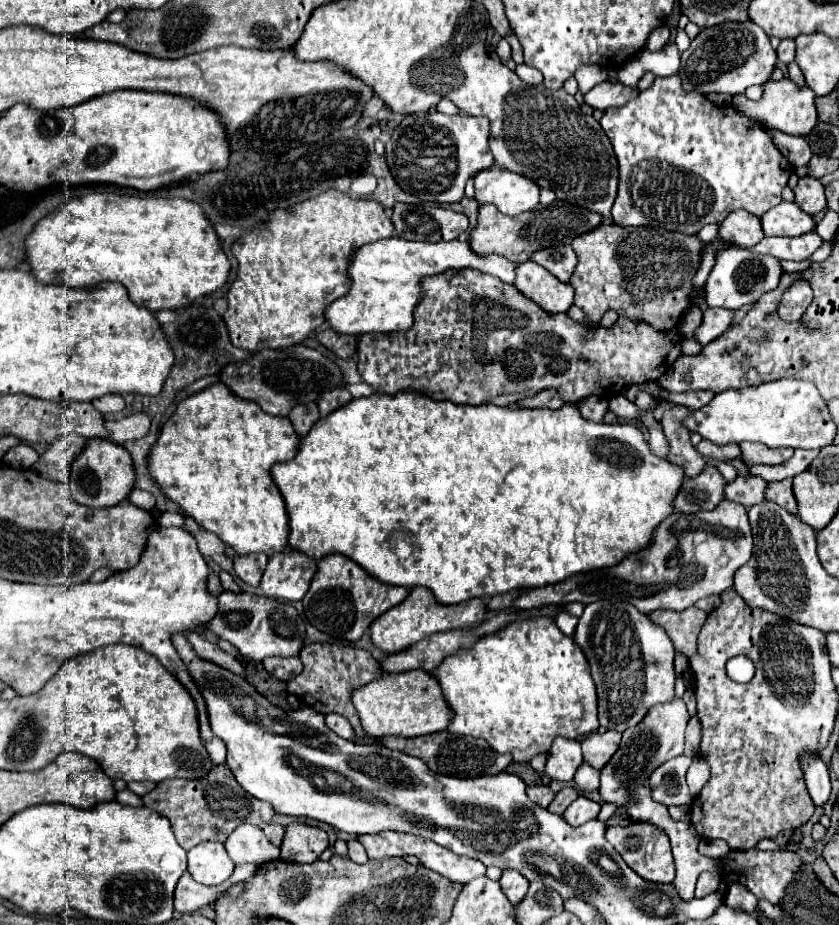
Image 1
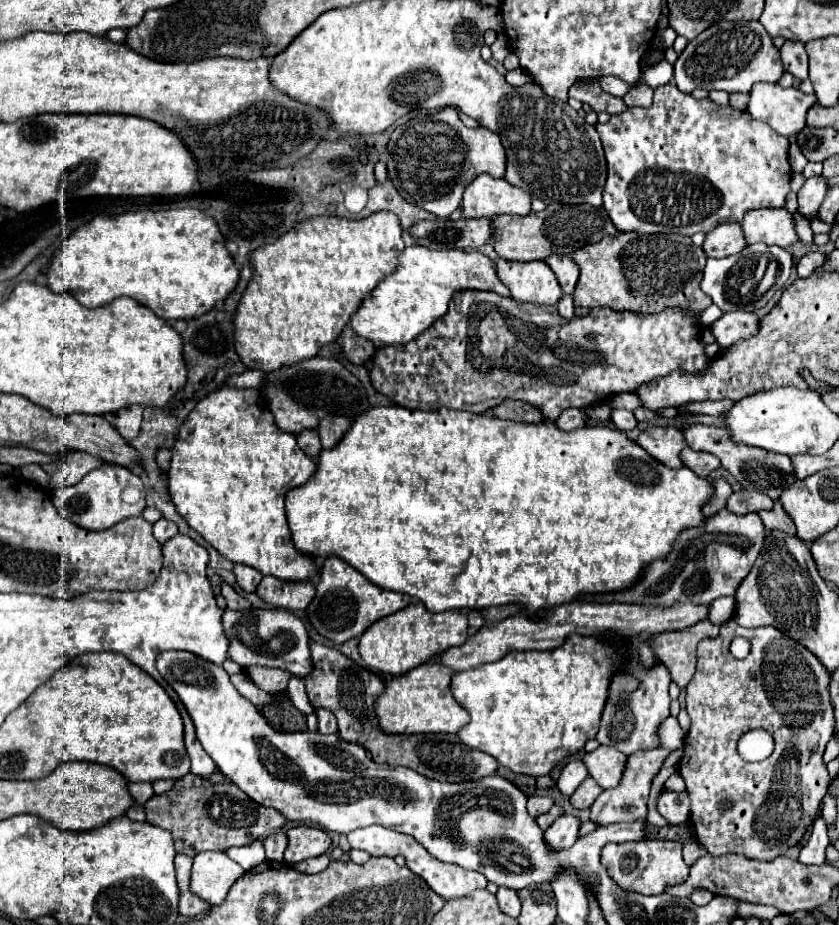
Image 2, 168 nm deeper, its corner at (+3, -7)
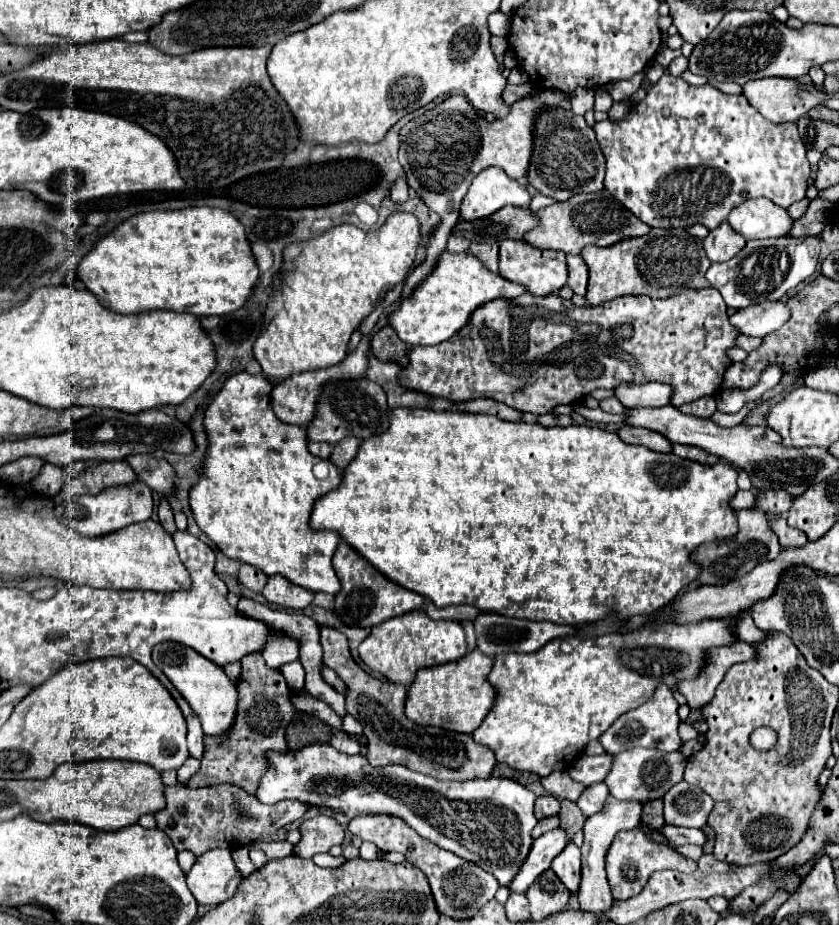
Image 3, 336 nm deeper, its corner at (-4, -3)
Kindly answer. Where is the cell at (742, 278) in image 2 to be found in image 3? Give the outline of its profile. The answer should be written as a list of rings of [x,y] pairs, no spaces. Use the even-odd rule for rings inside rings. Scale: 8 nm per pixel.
[[[821,233],[817,235],[803,235],[803,237],[779,237],[779,239],[757,239],[757,241],[747,241],[747,245],[727,263],[715,263],[709,267],[705,273],[707,281],[711,283],[713,289],[717,289],[727,303],[727,307],[743,309],[751,303],[761,303],[763,299],[767,301],[779,301],[783,295],[787,295],[791,289],[795,289],[801,281],[807,281],[819,261],[819,251],[821,251]]]

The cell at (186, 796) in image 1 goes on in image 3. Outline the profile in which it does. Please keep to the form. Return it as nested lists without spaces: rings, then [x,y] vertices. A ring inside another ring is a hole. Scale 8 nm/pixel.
[[[185,785],[165,787],[167,807],[155,815],[157,827],[165,831],[177,851],[191,851],[197,857],[209,849],[235,849],[251,845],[273,835],[277,829],[301,819],[311,805],[303,801],[279,801],[277,805],[263,805],[255,795],[249,795],[237,785],[215,785],[191,789]]]

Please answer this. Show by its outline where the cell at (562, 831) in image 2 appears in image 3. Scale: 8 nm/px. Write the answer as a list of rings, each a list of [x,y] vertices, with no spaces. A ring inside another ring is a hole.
[[[555,829],[555,831],[549,831],[545,835],[541,835],[539,839],[533,841],[533,847],[527,855],[527,859],[523,861],[519,873],[515,875],[515,879],[509,883],[509,891],[511,893],[525,893],[531,883],[543,873],[549,869],[551,865],[551,859],[555,855],[559,855],[559,851],[563,851],[567,843],[567,837],[565,837],[565,831],[563,829]]]

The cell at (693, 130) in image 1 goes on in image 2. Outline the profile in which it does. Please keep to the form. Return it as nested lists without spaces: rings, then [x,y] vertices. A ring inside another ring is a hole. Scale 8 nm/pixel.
[[[674,83],[658,87],[654,91],[654,103],[650,107],[630,107],[628,111],[620,113],[620,115],[612,115],[608,123],[604,123],[604,125],[598,123],[596,129],[600,133],[602,147],[604,147],[606,161],[608,161],[608,179],[606,179],[606,187],[604,187],[604,209],[620,233],[626,233],[626,231],[648,233],[648,235],[652,235],[652,233],[680,233],[680,235],[688,235],[688,237],[692,237],[698,231],[710,233],[720,223],[742,221],[748,211],[762,209],[762,207],[784,207],[786,195],[790,193],[790,179],[792,179],[792,169],[788,163],[790,141],[786,137],[778,135],[766,123],[752,119],[748,115],[748,111],[738,111],[730,105],[720,107],[720,105],[712,103],[710,99],[698,101],[692,95],[682,93]]]

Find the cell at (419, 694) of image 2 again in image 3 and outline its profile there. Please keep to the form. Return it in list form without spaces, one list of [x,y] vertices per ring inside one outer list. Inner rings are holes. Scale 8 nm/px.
[[[471,651],[459,661],[417,671],[417,677],[407,693],[407,717],[419,725],[443,727],[457,733],[473,733],[483,723],[497,699],[497,689],[487,681],[491,667],[491,657],[483,655],[481,651]]]

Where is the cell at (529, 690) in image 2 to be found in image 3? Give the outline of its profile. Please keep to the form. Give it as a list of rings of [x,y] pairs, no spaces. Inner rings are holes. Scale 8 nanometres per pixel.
[[[667,615],[651,627],[641,627],[633,635],[559,637],[547,643],[543,651],[527,655],[499,655],[489,675],[489,681],[497,687],[497,701],[481,727],[473,731],[473,739],[475,743],[489,747],[499,763],[507,763],[513,769],[531,771],[539,777],[547,777],[553,771],[567,771],[589,741],[599,739],[599,735],[623,713],[629,713],[649,701],[655,687],[665,683],[669,689],[675,689],[677,683],[685,679],[697,679],[705,667],[709,649],[729,647],[735,643],[737,635],[733,633],[733,617],[675,623],[675,619]]]

